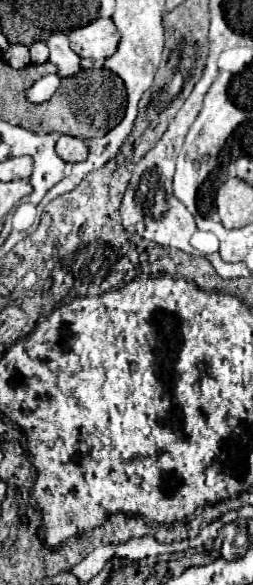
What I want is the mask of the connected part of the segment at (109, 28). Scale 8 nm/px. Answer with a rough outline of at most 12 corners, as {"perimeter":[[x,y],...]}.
{"perimeter":[[111,18],[69,32],[81,58],[109,58],[119,44]]}

